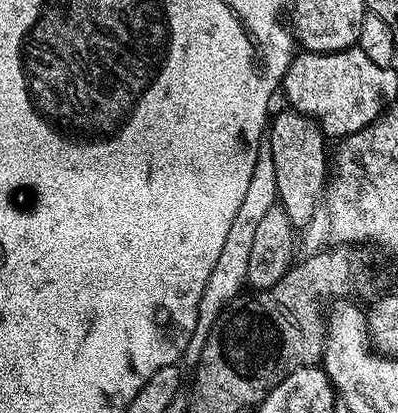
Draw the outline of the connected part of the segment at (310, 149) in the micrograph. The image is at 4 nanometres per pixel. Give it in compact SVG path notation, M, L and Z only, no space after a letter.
M286 109L272 116L267 127L267 153L275 165L277 202L287 213L294 228L301 229L313 217L327 189L331 155L325 152L327 138L314 118L301 111Z

